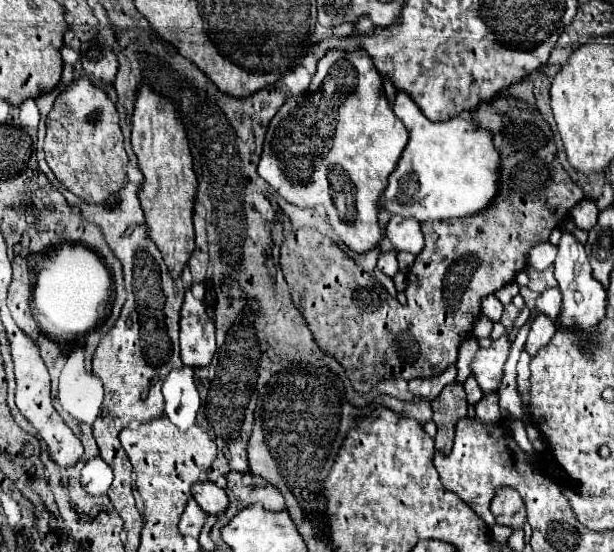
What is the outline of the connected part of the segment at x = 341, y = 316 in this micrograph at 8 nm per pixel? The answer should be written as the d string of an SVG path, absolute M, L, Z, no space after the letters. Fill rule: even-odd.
M500 96L492 102L482 102L474 116L482 128L488 128L494 134L496 148L502 152L500 194L496 196L492 208L470 220L422 222L426 244L408 270L406 306L388 296L372 274L364 272L338 244L318 230L300 228L290 232L280 246L280 268L288 282L294 306L302 312L316 344L346 368L346 376L360 394L370 392L370 388L384 378L432 378L444 372L446 366L454 364L460 342L468 338L474 328L474 320L480 314L482 298L512 284L516 274L528 266L526 256L530 248L546 242L550 232L558 226L556 208L560 208L560 212L568 212L574 204L584 200L584 192L576 186L576 182L572 182L568 172L558 162L552 130L538 110L526 106L524 100Z

